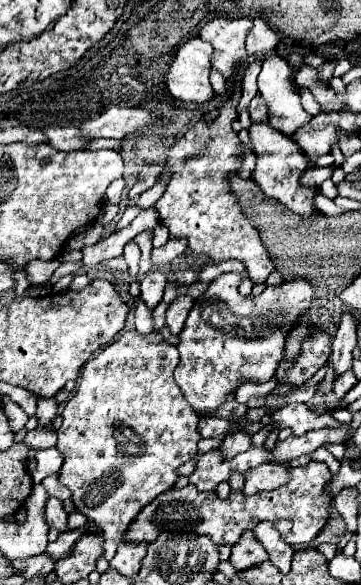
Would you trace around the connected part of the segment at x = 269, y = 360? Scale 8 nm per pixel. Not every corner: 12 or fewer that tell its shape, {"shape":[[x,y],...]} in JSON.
{"shape":[[223,273],[195,299],[173,377],[207,419],[267,383],[315,299],[301,277],[257,297]]}

